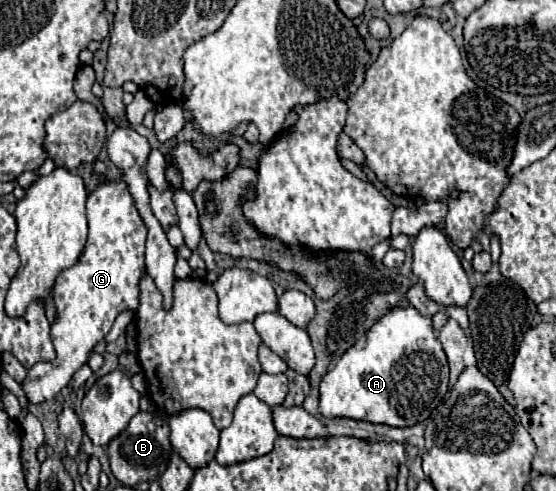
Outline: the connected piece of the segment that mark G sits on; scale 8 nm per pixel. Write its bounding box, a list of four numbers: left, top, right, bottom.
[22,178,146,404]

